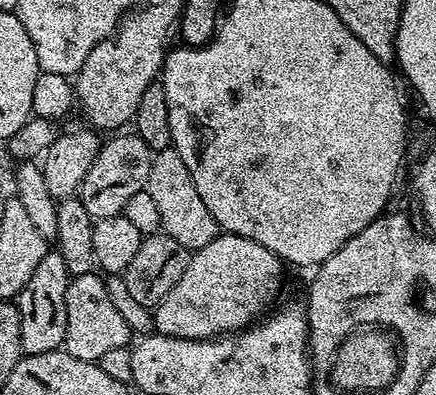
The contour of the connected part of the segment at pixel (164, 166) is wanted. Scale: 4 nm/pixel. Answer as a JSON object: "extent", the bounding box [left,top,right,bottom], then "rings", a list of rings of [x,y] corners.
{"extent":[146,148,221,252],"rings":[[[174,148],[153,153],[146,189],[150,192],[158,207],[158,213],[162,216],[161,231],[178,240],[182,248],[189,252],[201,250],[221,233],[221,228],[214,220],[214,216],[210,216],[210,208],[206,208],[202,196],[198,196],[198,188],[194,188],[194,176],[190,176],[190,168],[186,168],[182,156],[178,156]]]}

